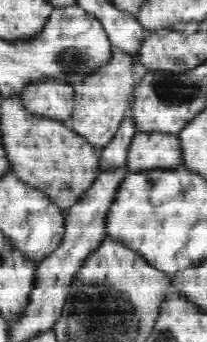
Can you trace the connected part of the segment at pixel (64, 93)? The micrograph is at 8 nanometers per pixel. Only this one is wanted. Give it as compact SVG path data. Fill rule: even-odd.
M59 79L37 80L21 92L20 100L31 114L63 122L72 117L74 87Z

